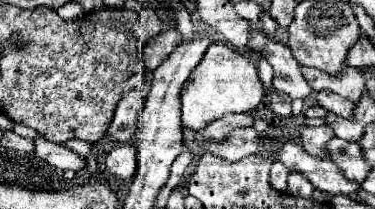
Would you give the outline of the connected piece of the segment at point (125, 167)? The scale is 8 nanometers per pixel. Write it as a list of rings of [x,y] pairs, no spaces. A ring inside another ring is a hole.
[[[118,145],[106,157],[106,167],[118,179],[130,179],[136,173],[136,149],[132,145]]]

